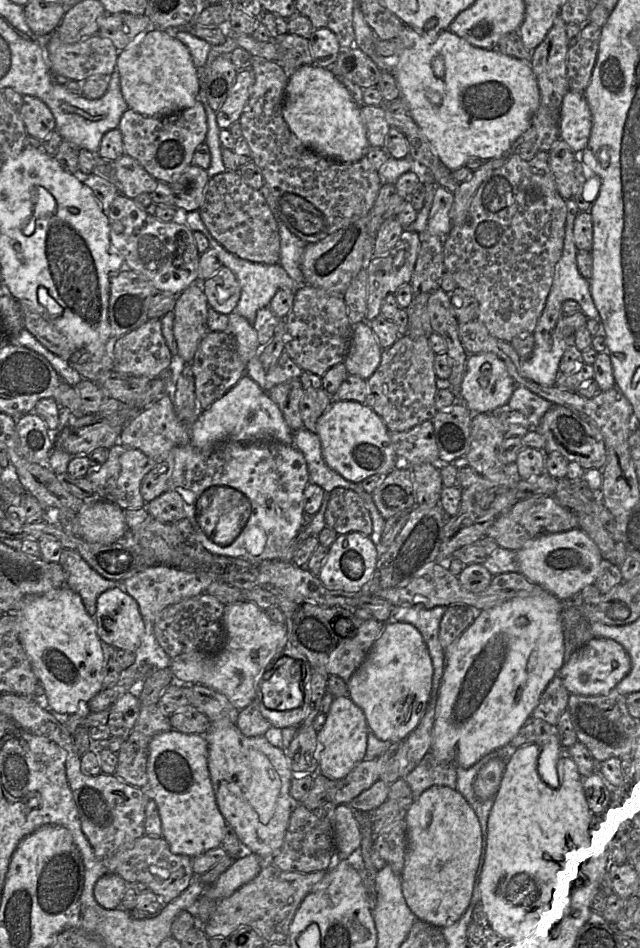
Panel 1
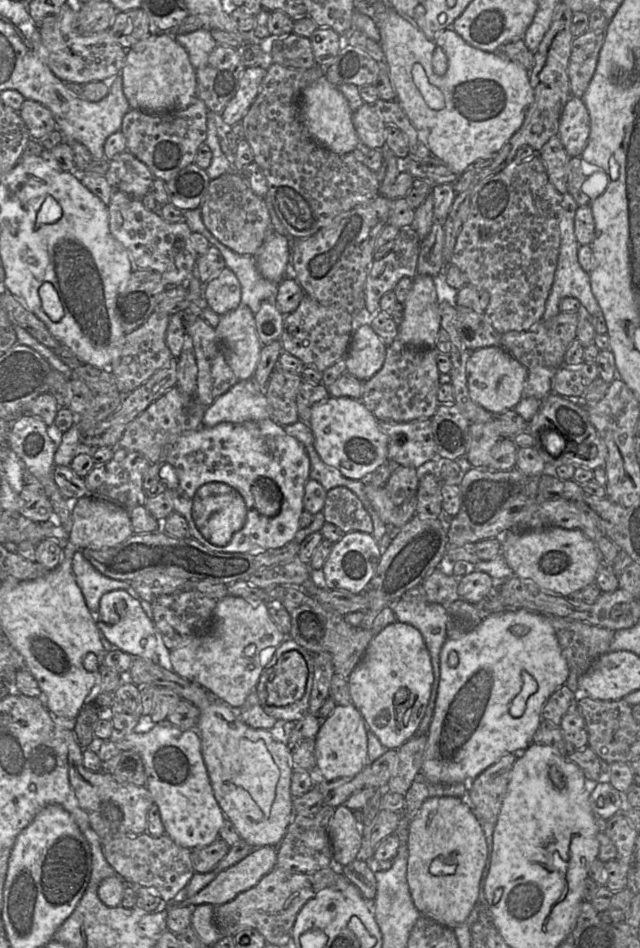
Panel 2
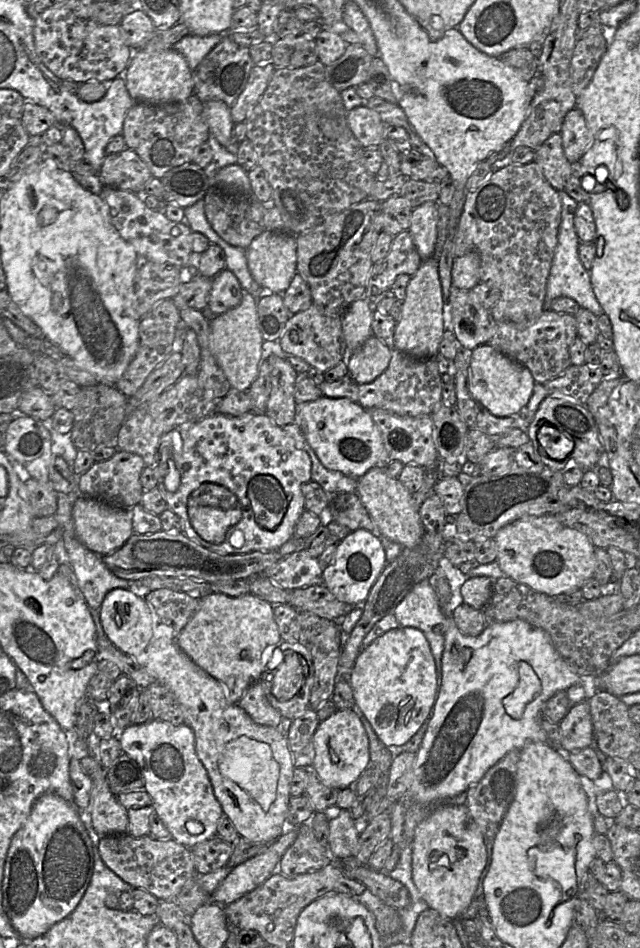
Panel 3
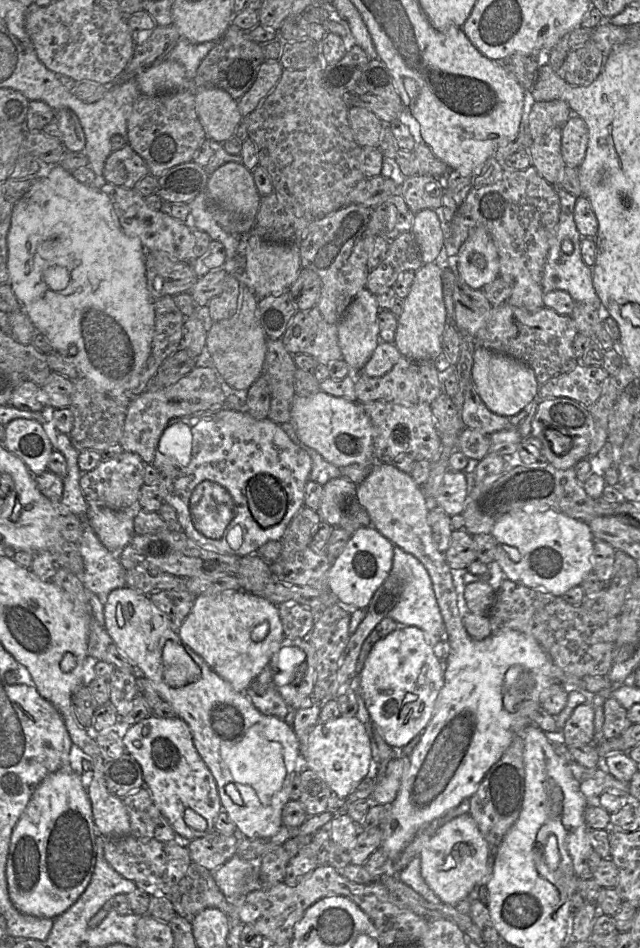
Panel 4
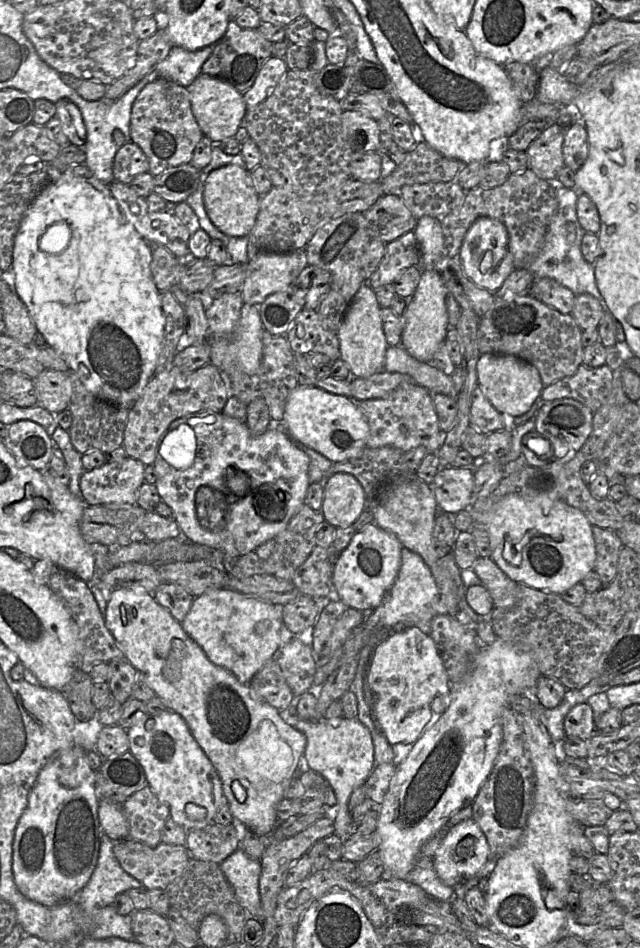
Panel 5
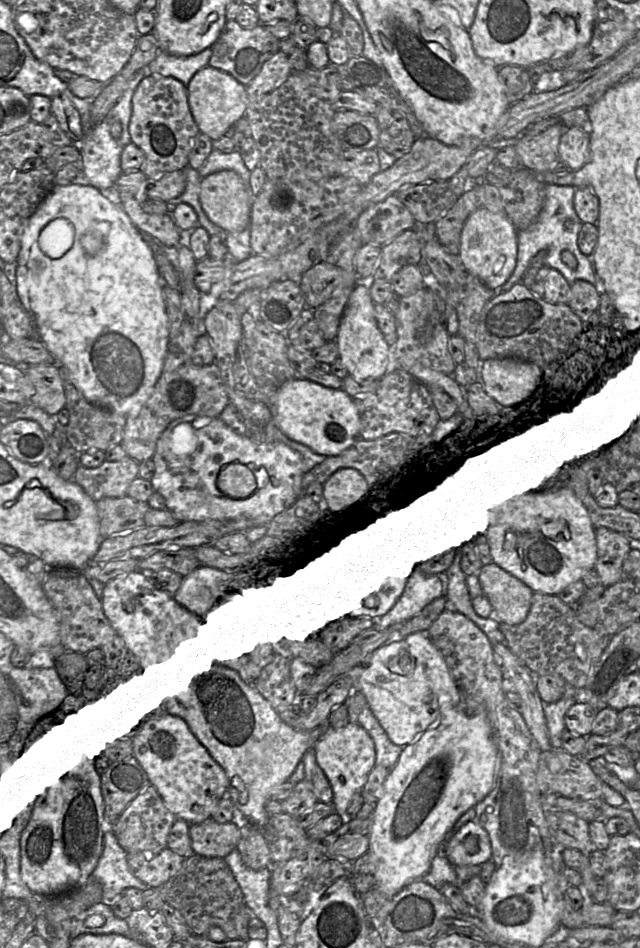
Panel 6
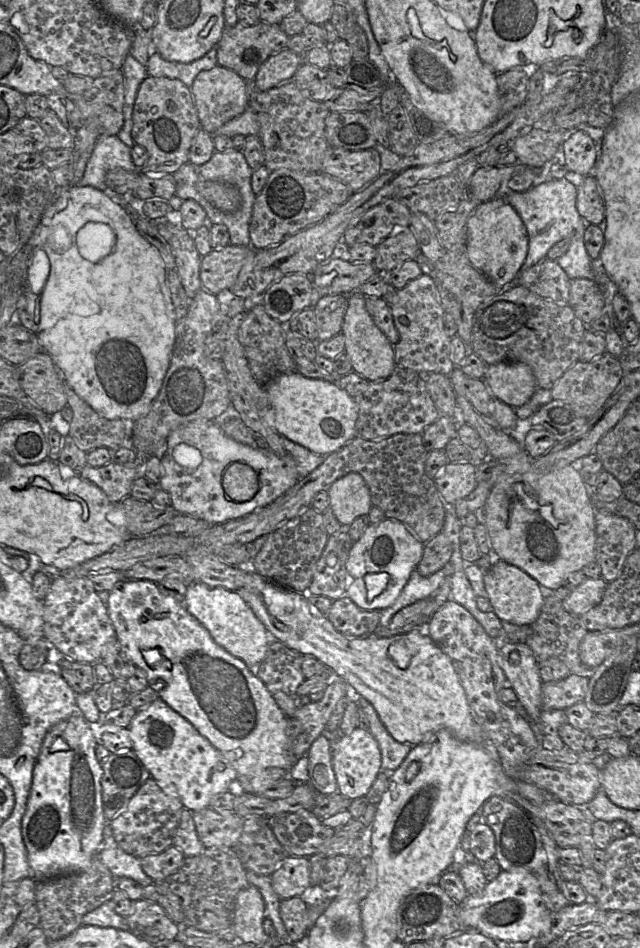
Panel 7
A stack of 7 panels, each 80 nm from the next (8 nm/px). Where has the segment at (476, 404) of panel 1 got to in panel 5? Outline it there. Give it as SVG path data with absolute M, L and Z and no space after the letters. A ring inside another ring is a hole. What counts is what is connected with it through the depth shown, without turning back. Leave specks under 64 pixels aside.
M480 354L477 364L477 384L491 405L502 415L520 416L526 413L535 401L541 400L543 384L537 369L525 360L512 355Z

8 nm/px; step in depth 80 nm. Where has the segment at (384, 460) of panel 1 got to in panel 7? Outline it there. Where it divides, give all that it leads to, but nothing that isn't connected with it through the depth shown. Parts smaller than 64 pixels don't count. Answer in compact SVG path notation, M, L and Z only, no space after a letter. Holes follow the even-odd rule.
M298 371L281 374L264 386L269 398L269 410L265 421L274 427L281 436L285 436L315 454L327 456L340 449L356 437L357 406L346 390L332 382L308 378Z

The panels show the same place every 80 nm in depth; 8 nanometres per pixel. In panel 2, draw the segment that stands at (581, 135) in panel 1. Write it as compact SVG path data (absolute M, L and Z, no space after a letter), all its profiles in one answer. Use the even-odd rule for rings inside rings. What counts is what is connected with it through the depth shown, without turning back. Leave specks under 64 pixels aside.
M571 96L563 108L558 136L571 158L581 157L590 135L590 117L583 100Z

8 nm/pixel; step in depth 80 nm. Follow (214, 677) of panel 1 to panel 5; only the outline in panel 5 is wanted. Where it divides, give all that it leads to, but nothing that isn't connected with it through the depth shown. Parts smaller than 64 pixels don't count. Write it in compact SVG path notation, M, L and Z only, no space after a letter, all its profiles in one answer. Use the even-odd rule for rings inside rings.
M231 588L210 589L194 598L182 627L213 664L233 673L241 684L249 685L254 675L278 655L283 628L282 606Z

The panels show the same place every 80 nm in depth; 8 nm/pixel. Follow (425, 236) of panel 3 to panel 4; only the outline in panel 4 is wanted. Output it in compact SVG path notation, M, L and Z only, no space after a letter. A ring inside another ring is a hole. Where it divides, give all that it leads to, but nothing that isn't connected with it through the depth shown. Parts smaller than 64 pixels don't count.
M423 209L415 213L411 232L419 246L424 264L438 261L443 256L445 235L438 211Z

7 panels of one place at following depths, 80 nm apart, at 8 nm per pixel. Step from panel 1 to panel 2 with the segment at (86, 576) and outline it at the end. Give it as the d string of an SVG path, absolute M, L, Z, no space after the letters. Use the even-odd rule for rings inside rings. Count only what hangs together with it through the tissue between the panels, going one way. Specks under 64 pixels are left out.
M81 550L73 555L72 570L90 613L98 612L100 599L105 593L117 589L128 593L128 588L131 587L129 581L114 580L101 574Z

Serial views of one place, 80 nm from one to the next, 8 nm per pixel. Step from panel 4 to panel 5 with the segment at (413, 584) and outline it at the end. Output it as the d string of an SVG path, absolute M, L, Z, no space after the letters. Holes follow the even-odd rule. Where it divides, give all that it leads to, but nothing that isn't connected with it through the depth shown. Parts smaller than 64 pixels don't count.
M403 547L401 550L401 567L393 586L383 598L384 614L378 627L393 627L403 624L406 627L418 627L430 635L432 620L438 615L436 606L440 604L440 594L431 570L422 557Z

